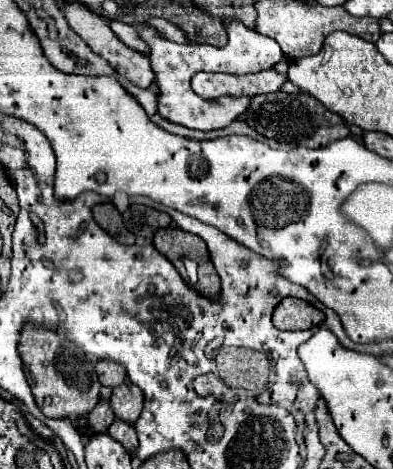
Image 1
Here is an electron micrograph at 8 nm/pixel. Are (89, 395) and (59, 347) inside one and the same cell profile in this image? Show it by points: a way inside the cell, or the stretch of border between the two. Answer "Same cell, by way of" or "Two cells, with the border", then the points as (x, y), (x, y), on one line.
Same cell, by way of (73, 371)

